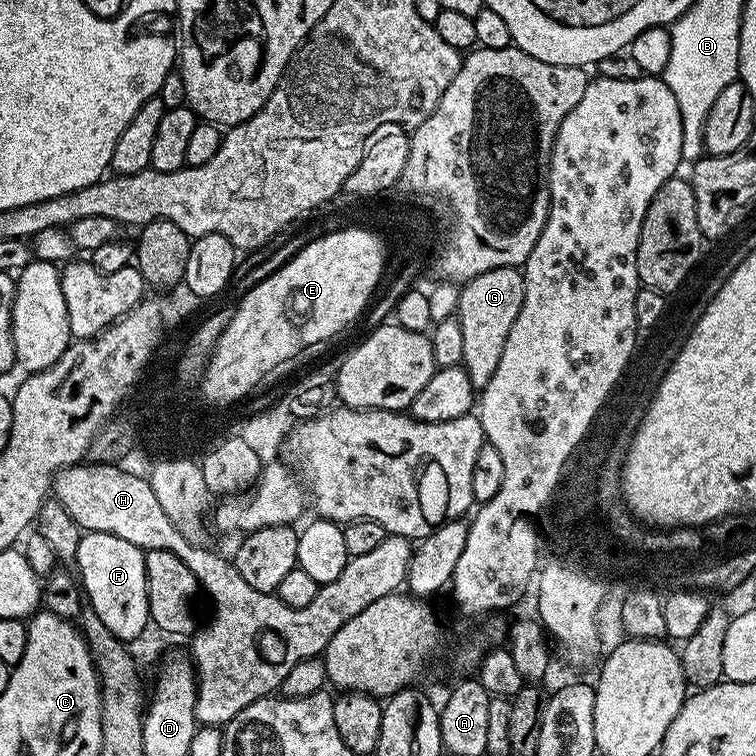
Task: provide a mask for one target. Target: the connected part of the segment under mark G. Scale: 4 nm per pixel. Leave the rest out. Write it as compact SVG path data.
M495 268L486 274L478 274L461 287L455 317L460 321L462 330L462 367L468 373L473 389L483 390L486 382L498 368L498 358L502 358L502 346L506 346L506 334L510 334L510 326L514 326L514 318L518 318L518 310L522 310L524 297L524 274L520 268Z

